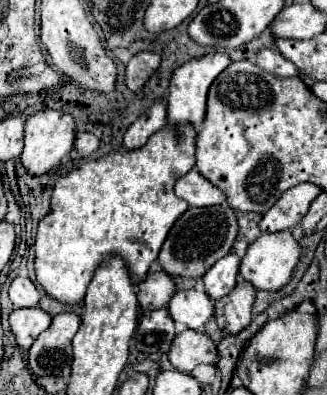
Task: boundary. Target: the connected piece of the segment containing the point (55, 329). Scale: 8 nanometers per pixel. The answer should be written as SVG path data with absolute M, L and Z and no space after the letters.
M59 313L53 317L49 329L29 349L29 367L35 375L55 375L69 379L73 347L71 339L79 329L81 319L75 313Z

